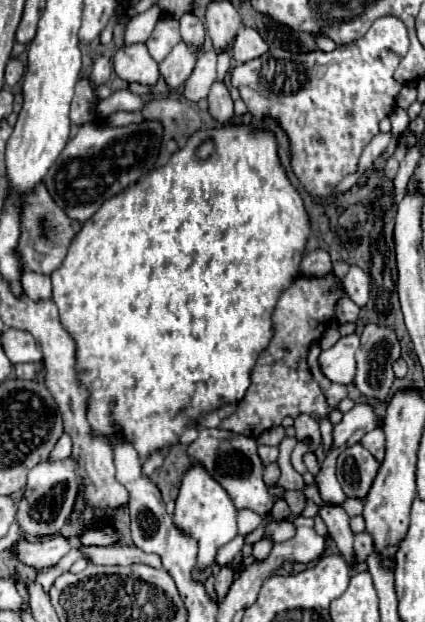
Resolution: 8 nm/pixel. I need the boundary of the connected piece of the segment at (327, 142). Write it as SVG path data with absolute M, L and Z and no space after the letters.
M383 16L371 24L369 32L363 38L347 46L339 46L337 50L327 54L291 54L287 50L277 48L277 56L263 54L261 58L249 60L231 72L231 84L239 90L245 106L253 116L271 116L281 124L281 128L289 134L291 140L291 164L295 174L299 176L307 192L325 198L337 188L337 184L347 174L353 174L357 170L363 148L371 142L375 134L379 134L379 122L393 112L395 98L401 90L401 84L395 82L393 72L401 56L407 54L407 50L409 36L405 24L399 18Z

